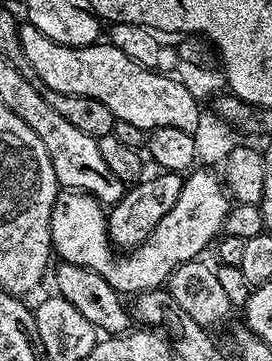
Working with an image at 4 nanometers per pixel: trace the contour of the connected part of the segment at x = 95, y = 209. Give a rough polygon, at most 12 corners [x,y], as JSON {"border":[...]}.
{"border":[[198,167],[138,248],[115,253],[106,209],[62,191],[52,251],[116,292],[162,287],[222,235],[231,197]]}

